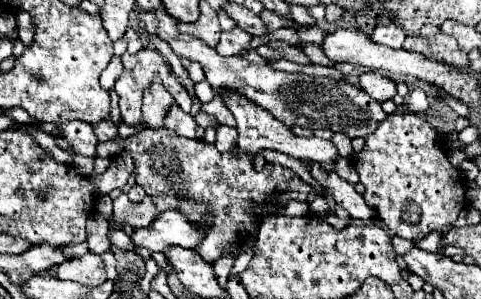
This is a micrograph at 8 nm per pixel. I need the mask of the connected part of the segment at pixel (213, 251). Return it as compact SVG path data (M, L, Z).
M166 127L164 129L142 129L136 135L130 135L124 139L124 147L126 151L132 155L134 159L134 175L136 175L136 183L144 187L146 195L152 195L156 199L156 207L158 213L166 211L166 209L178 209L182 213L186 213L186 217L194 223L202 223L206 215L212 215L214 219L210 221L212 231L206 235L206 239L194 247L194 251L198 251L202 255L204 261L214 263L224 251L230 249L232 243L246 243L248 235L256 233L256 223L248 217L246 209L250 207L250 203L258 203L258 205L286 205L290 199L296 201L306 201L308 193L312 191L312 187L308 183L304 183L292 169L286 169L282 165L276 163L266 163L264 171L254 171L252 167L252 159L242 153L240 149L228 151L228 153L218 153L214 145L206 145L200 139L186 139L180 135L170 133Z

